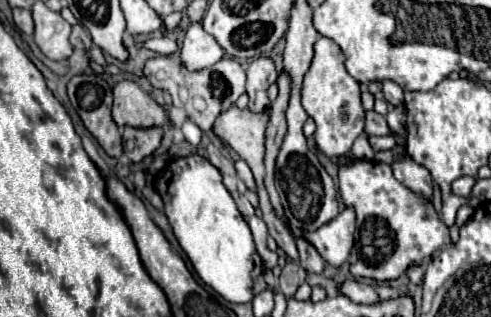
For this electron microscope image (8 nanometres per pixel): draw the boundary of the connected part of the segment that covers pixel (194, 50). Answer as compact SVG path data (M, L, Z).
M190 23L184 35L180 57L190 71L198 71L218 63L224 57L224 51L222 47L218 47L218 41L212 35L206 35L206 31L202 31L200 23Z

